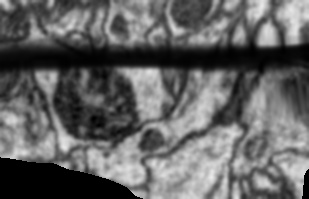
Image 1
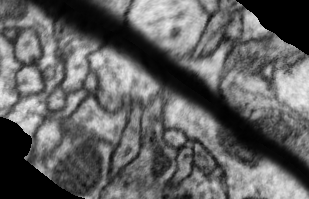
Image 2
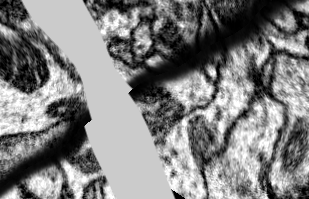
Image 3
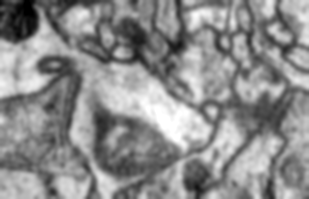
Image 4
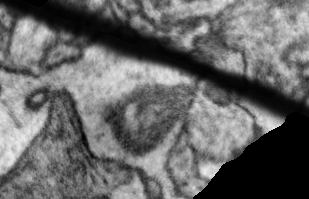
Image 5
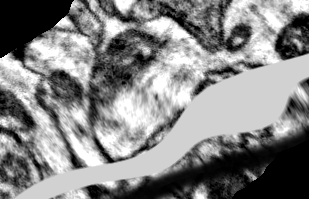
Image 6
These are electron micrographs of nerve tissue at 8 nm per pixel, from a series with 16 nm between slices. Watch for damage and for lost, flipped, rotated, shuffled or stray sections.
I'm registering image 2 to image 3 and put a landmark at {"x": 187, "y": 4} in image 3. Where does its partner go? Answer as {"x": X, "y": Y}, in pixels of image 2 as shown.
{"x": 127, "y": 187}

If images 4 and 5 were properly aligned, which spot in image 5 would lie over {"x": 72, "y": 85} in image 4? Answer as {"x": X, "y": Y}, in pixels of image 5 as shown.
{"x": 65, "y": 103}

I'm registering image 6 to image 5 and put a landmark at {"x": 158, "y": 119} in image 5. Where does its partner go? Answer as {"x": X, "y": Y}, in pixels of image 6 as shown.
{"x": 121, "y": 52}

